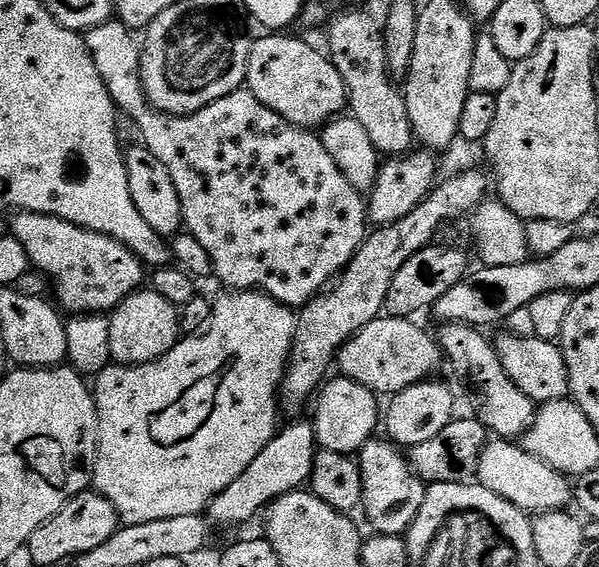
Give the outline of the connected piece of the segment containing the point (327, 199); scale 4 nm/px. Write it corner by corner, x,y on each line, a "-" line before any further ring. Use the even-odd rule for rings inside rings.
117,18
89,30
85,34
87,49
97,66
97,74
105,82
109,94
113,98
116,109
123,112
135,123
135,128
139,131
142,147
148,148
153,155
164,164
165,170
173,177
173,186
177,186
177,194
181,198
181,214
183,215
184,229
201,246
205,246
206,252
211,259
211,270
214,279
219,279
223,283
222,287
227,290
238,290
240,292
263,292
271,296
277,302
281,302
286,308
292,310
302,309
303,305
309,303
313,297
324,291
347,267
347,263
355,257
357,250
363,245
363,241
369,235
369,208
365,203
364,193
349,186
345,174
337,170
333,158
329,158
329,153
325,151
322,139
314,131
304,130
293,126
281,114
269,110
252,92
240,90
197,110
192,116
166,116
164,112
156,112
147,101
147,96
143,93
143,83
141,82
141,44
136,33
132,29
125,27

